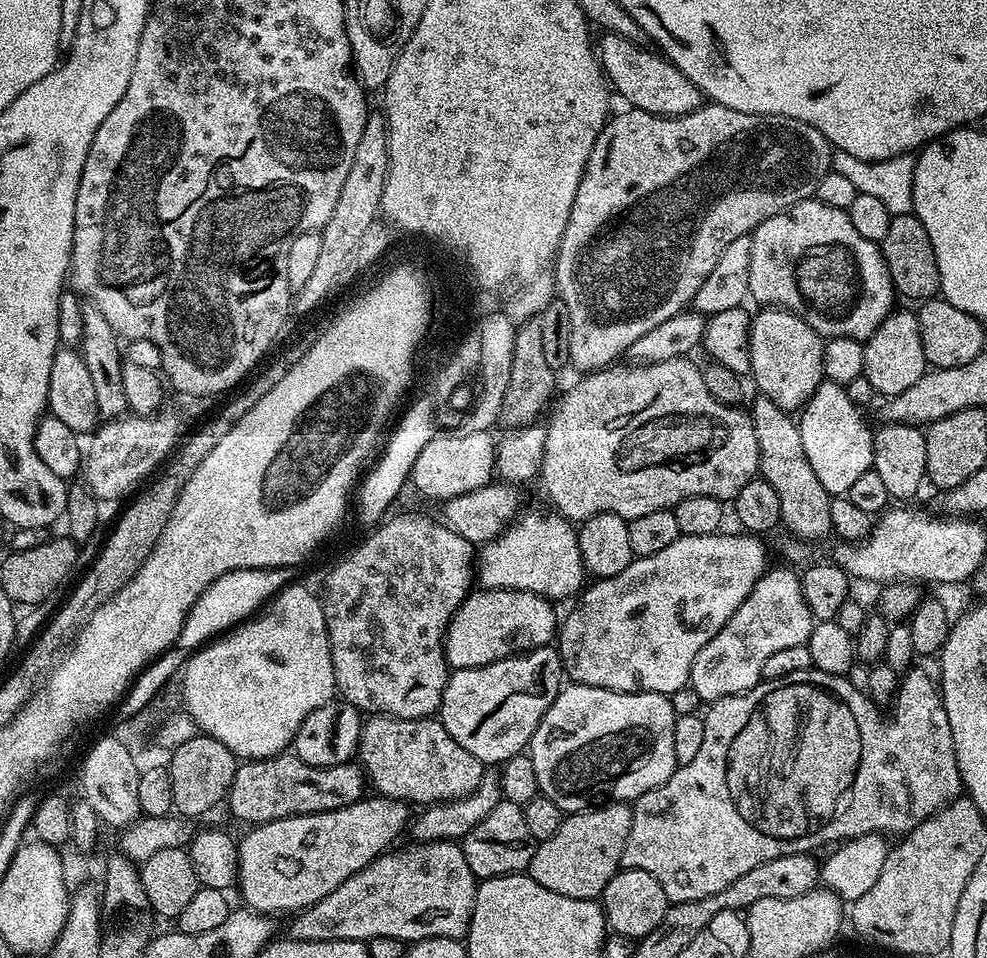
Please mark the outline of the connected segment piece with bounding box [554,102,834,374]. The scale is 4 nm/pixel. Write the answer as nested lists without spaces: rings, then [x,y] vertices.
[[[715,102],[705,103],[695,108],[685,116],[659,116],[641,108],[629,107],[628,112],[621,116],[613,115],[610,123],[601,132],[592,147],[588,159],[588,166],[584,170],[584,177],[578,186],[578,194],[574,200],[572,214],[568,219],[567,230],[560,243],[559,253],[554,261],[556,280],[554,284],[559,289],[558,296],[564,299],[563,311],[570,314],[570,350],[568,360],[580,371],[580,374],[598,372],[617,363],[619,356],[623,357],[642,334],[654,330],[654,326],[666,322],[666,318],[674,318],[674,314],[685,311],[698,294],[702,282],[710,278],[710,270],[718,266],[718,258],[726,254],[726,246],[734,242],[734,238],[742,238],[756,231],[756,228],[774,214],[793,208],[798,202],[815,197],[818,182],[827,172],[833,171],[832,157],[834,149],[821,132],[814,130],[806,122],[798,122],[794,118],[785,116],[759,116],[742,110],[730,110],[726,106]]]

